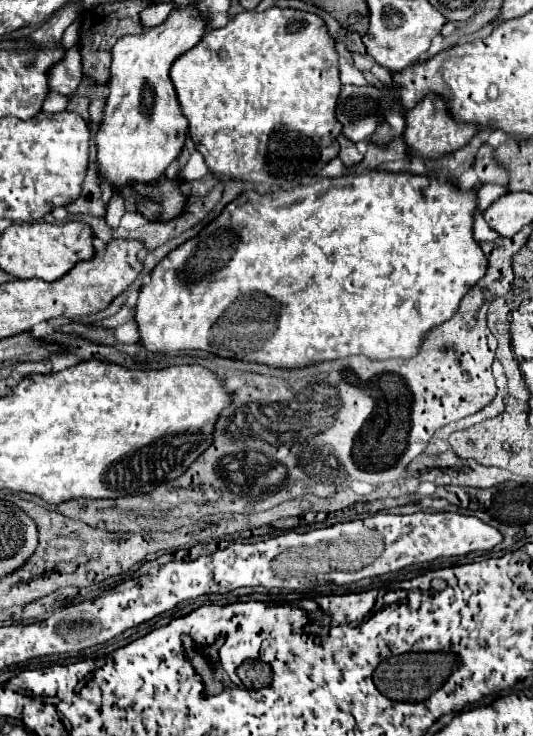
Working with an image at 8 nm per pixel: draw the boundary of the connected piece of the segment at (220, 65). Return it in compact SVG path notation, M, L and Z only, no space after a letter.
M270 7L262 13L242 11L234 19L230 19L226 27L212 29L210 33L206 33L202 37L202 41L198 45L194 45L194 49L190 49L182 57L178 57L170 69L170 77L172 77L172 83L176 87L182 113L190 121L190 127L188 127L190 137L192 137L196 149L202 153L210 173L218 179L230 177L230 179L246 181L246 183L264 183L264 185L270 185L272 189L294 189L300 183L316 181L322 167L330 159L334 159L340 151L340 145L336 139L342 131L342 125L336 121L336 115L334 115L338 93L342 89L340 71L338 71L338 53L334 49L334 39L328 35L328 29L324 27L324 21L314 13L296 11L296 9L280 9L280 7Z

